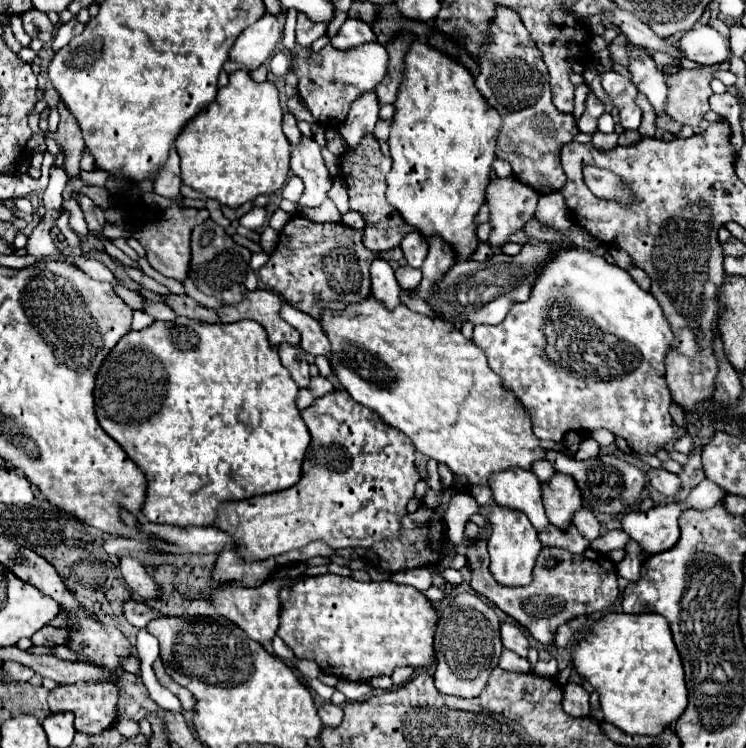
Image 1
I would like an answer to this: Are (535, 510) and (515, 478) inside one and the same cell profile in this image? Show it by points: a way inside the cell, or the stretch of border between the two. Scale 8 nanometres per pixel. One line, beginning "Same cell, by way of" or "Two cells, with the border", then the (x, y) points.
Same cell, by way of (519, 496)

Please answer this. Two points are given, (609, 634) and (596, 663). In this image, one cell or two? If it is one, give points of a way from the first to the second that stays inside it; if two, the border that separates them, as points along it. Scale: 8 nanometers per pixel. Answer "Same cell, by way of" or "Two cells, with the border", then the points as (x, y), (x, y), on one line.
Same cell, by way of (606, 655)

